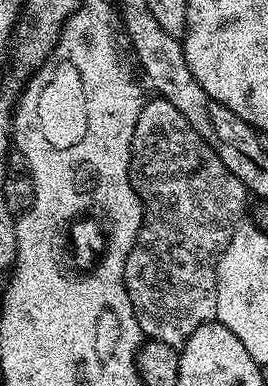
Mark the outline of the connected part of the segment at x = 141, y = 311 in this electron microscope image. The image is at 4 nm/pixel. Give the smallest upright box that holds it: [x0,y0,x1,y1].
[125,96,247,347]

